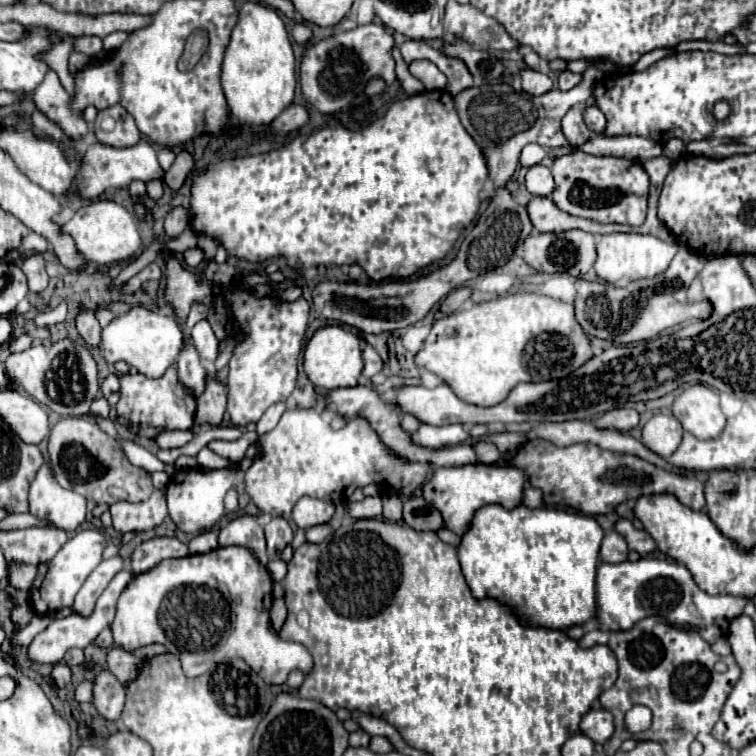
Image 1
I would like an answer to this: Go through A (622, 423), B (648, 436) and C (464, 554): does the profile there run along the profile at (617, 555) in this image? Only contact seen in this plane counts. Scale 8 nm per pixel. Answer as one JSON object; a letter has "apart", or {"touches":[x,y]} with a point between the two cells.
{"A":"apart","B":"apart","C":{"touches":[600,545]}}

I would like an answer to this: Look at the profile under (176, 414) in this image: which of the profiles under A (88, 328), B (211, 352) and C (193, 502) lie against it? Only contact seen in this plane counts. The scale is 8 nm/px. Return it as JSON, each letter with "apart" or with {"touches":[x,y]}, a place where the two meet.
{"A":"apart","B":"apart","C":"apart"}

